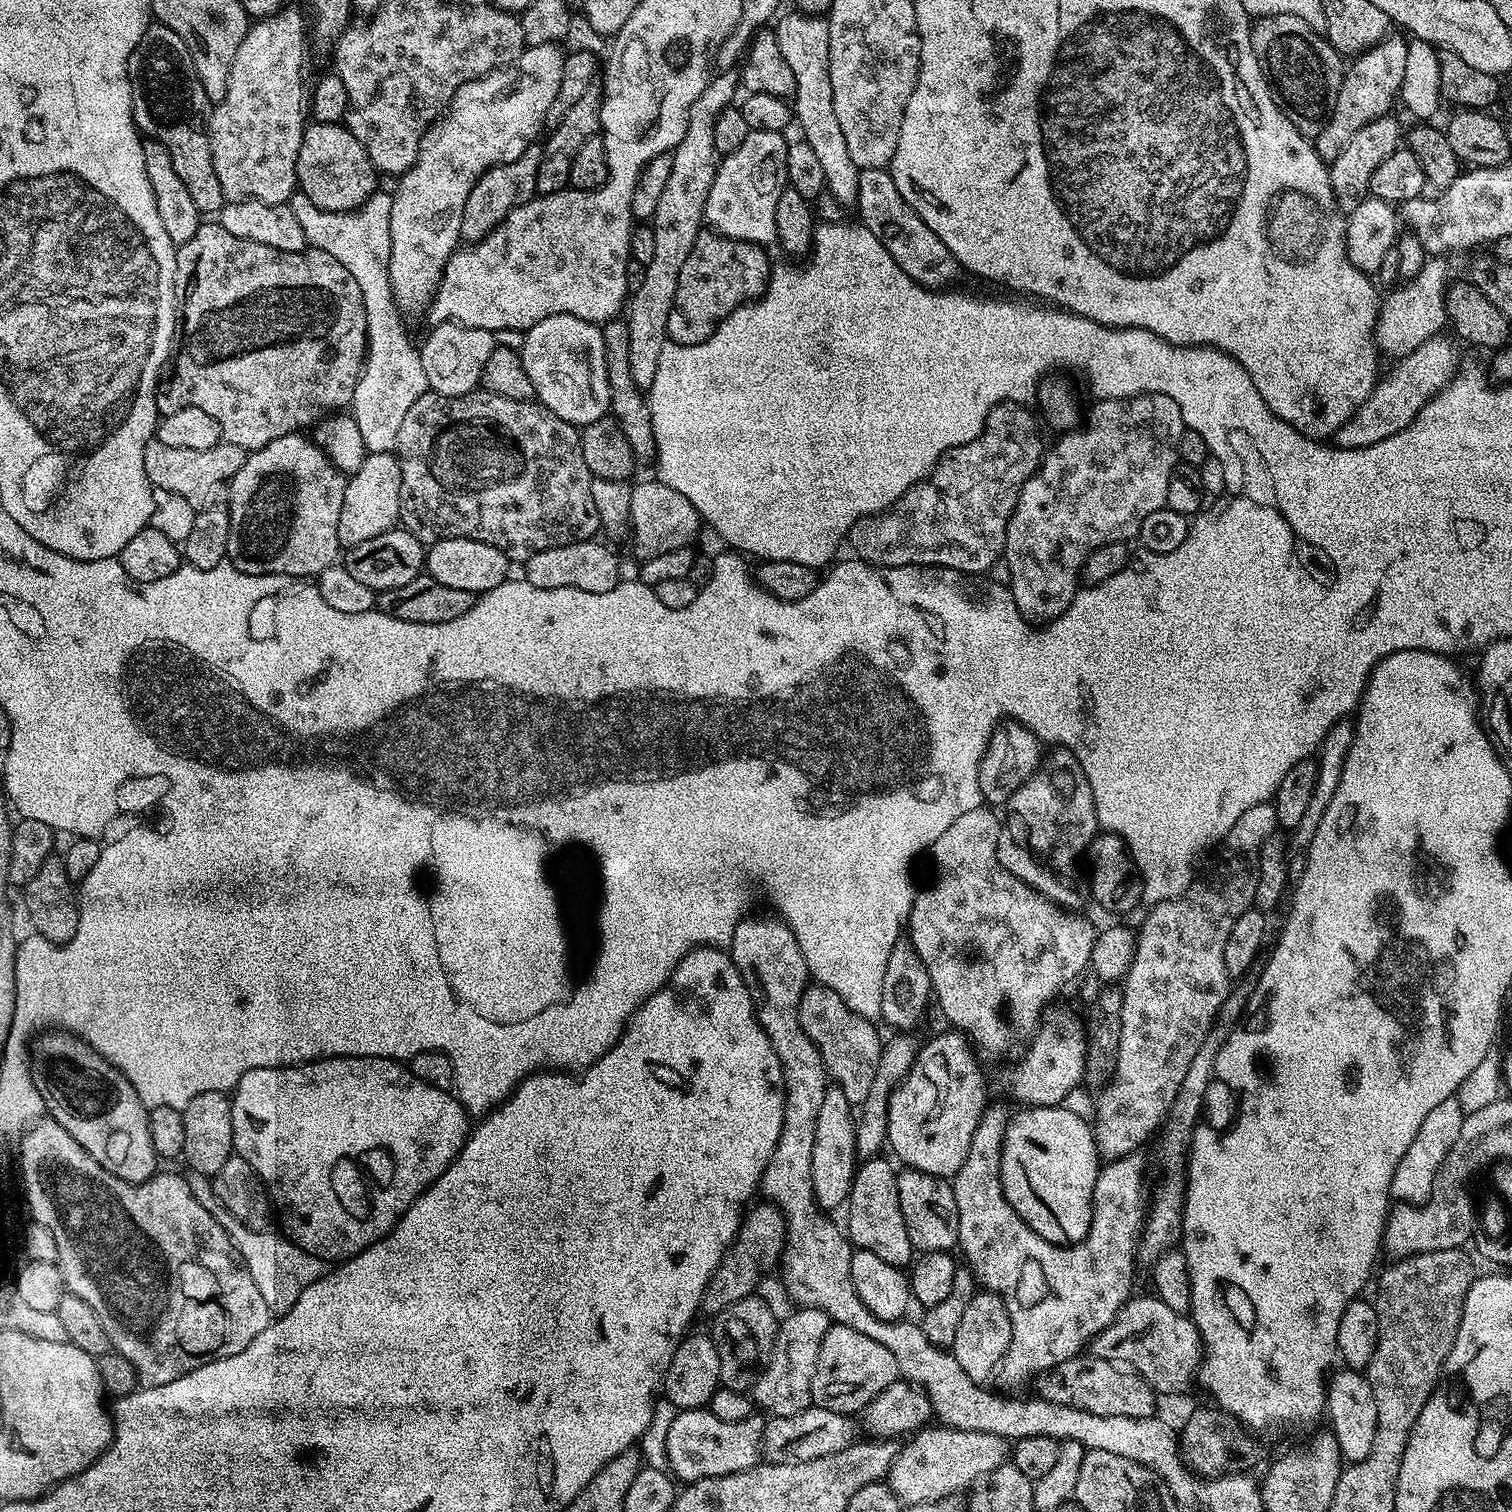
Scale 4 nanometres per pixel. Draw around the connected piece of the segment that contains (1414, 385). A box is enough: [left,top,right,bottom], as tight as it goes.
[1334,335,1461,448]

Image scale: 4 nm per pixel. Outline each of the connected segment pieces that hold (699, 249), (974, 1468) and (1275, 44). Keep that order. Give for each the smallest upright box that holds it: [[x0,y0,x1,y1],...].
[[667,230,773,344],[886,1426,1010,1505],[1252,14,1345,138]]

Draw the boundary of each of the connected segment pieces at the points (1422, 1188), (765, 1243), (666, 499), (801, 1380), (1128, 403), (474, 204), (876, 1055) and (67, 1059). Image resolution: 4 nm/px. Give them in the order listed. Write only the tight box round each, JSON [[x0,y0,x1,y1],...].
[[1391,1096,1466,1206],[700,1202,788,1314],[630,478,702,562],[750,1307,830,1416],[1002,392,1185,622],[461,143,543,242],[800,983,882,1106],[40,1030,158,1184]]

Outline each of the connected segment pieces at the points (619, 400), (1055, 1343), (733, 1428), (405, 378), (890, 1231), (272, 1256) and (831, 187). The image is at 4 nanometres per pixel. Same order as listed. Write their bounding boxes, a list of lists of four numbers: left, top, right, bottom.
[[603,318,656,461],[951,1108,1146,1388],[666,1408,765,1482],[290,190,429,453],[846,1158,914,1269],[187,1172,326,1317],[774,10,860,206]]

